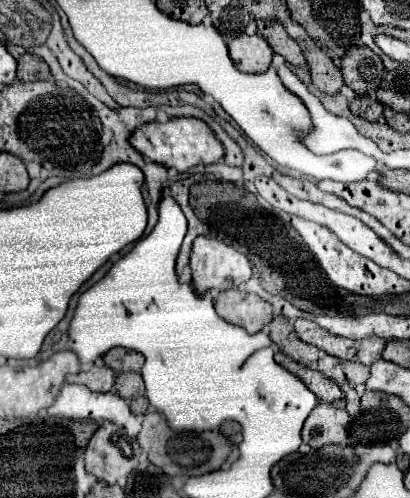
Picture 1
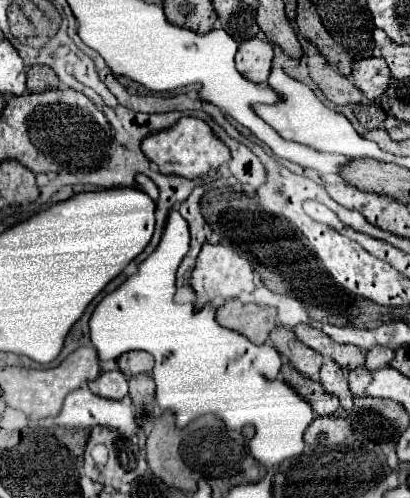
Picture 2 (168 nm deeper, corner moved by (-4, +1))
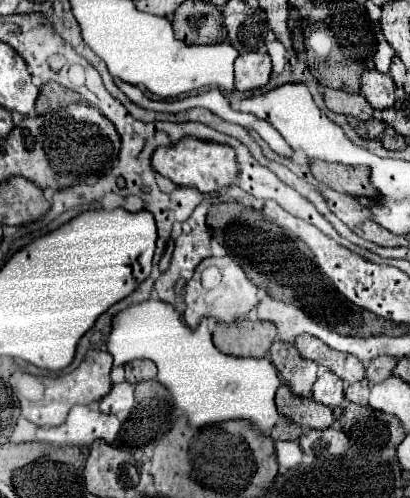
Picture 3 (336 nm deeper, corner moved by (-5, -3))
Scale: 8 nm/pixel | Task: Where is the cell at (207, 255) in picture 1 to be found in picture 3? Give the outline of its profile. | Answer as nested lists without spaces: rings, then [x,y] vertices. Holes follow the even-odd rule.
[[[209,257],[209,259],[203,259],[193,275],[193,279],[185,285],[185,303],[187,303],[187,309],[185,309],[185,323],[189,323],[191,329],[195,329],[199,325],[199,319],[207,313],[207,315],[213,315],[225,323],[233,323],[237,319],[245,319],[245,315],[249,313],[249,305],[251,301],[257,301],[257,287],[249,281],[249,277],[245,275],[245,271],[241,269],[241,265],[237,265],[231,257]],[[209,265],[217,265],[217,269],[221,271],[223,279],[221,283],[215,287],[215,289],[205,289],[201,285],[201,271]]]

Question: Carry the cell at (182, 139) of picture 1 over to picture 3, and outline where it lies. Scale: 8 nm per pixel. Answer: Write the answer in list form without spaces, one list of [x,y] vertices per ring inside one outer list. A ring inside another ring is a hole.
[[[183,139],[179,143],[173,143],[167,147],[157,147],[151,157],[151,165],[157,173],[171,179],[175,185],[195,187],[201,193],[211,193],[211,191],[217,191],[219,187],[231,185],[237,175],[235,151],[227,145],[209,143],[209,141],[201,141],[201,139]]]

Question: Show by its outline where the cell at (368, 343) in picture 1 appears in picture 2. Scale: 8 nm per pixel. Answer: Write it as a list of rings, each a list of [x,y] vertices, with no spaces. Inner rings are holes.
[[[374,347],[372,351],[366,353],[366,369],[368,371],[378,371],[386,367],[394,357],[394,351],[388,347]]]

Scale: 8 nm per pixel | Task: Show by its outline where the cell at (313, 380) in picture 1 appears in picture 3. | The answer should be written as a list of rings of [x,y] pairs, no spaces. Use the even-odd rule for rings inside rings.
[[[281,385],[277,389],[277,407],[283,415],[287,415],[291,421],[299,423],[299,425],[305,425],[305,427],[313,427],[313,429],[327,429],[333,421],[335,421],[335,415],[333,415],[333,409],[317,403],[315,399],[311,397],[297,397],[289,391],[289,387]]]

